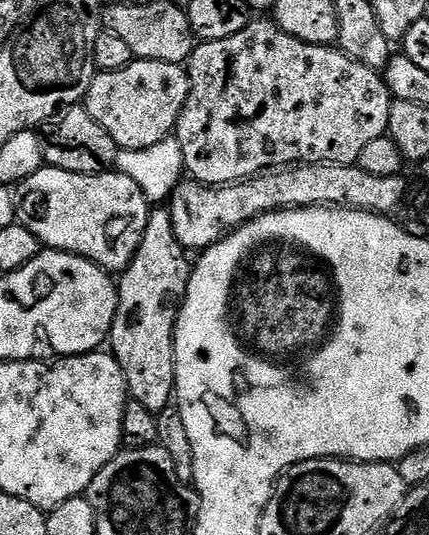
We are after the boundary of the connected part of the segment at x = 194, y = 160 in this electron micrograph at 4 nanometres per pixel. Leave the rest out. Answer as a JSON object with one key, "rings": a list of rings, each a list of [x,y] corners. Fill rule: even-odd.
{"rings":[[[253,18],[239,34],[231,34],[231,38],[219,38],[198,43],[187,61],[189,74],[189,93],[187,102],[179,114],[179,122],[175,129],[175,138],[183,150],[183,162],[186,173],[199,184],[207,184],[211,188],[224,188],[226,184],[239,184],[243,180],[251,180],[270,170],[280,170],[286,166],[302,164],[348,164],[356,165],[359,154],[375,138],[386,135],[389,130],[389,115],[394,97],[386,86],[382,73],[376,68],[369,68],[352,60],[340,47],[327,44],[308,44],[291,34],[287,34],[279,25],[269,18]]]}

